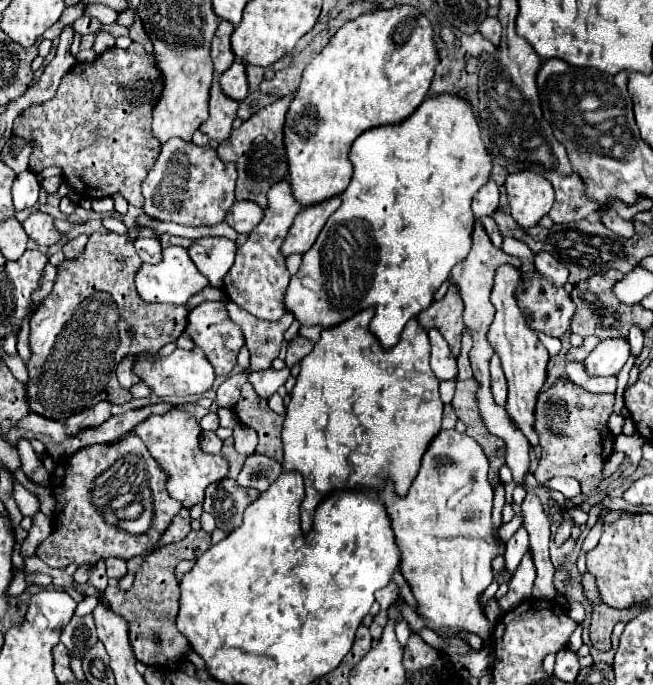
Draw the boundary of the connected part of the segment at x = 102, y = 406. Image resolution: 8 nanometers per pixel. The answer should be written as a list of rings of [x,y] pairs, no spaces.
[[[104,399],[104,401],[92,405],[88,409],[82,409],[78,413],[70,415],[66,419],[66,427],[70,433],[76,433],[78,429],[84,429],[84,427],[96,427],[110,417],[110,409],[112,409],[112,403]]]

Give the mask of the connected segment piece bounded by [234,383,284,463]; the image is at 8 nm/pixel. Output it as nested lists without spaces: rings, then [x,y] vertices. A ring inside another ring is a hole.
[[[252,383],[242,387],[242,395],[234,407],[238,421],[246,427],[252,427],[258,433],[258,455],[268,455],[282,463],[284,449],[282,449],[282,425],[284,417],[276,415],[264,399],[258,397]]]

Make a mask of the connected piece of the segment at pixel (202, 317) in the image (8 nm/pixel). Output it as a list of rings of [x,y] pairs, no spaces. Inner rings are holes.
[[[200,303],[198,307],[194,307],[188,315],[188,327],[186,333],[192,337],[192,341],[196,343],[196,347],[200,347],[206,355],[206,359],[212,363],[216,375],[228,375],[232,373],[234,365],[236,365],[236,355],[240,351],[240,347],[244,345],[244,333],[242,329],[230,319],[224,303]]]

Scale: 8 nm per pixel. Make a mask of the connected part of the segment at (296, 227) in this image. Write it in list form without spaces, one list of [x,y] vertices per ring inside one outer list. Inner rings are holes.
[[[334,195],[322,203],[304,207],[298,213],[298,217],[294,219],[294,225],[290,227],[290,233],[282,245],[282,253],[290,255],[290,253],[308,251],[312,247],[312,243],[316,241],[318,233],[322,231],[324,223],[340,207],[340,203],[342,203],[342,195]]]

